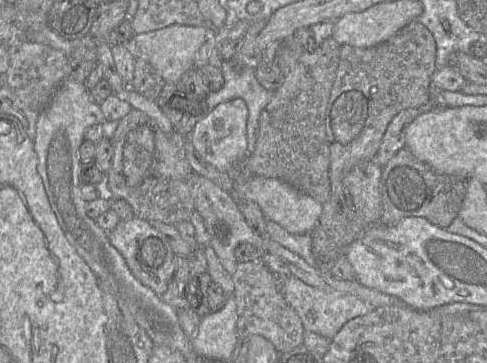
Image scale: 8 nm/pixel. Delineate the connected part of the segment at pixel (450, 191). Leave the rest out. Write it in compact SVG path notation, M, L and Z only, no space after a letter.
M405 146L382 167L381 223L394 226L405 217L423 217L433 225L446 229L458 217L466 195L466 182L465 179L437 172L416 158Z

